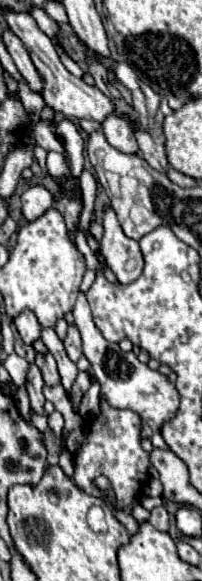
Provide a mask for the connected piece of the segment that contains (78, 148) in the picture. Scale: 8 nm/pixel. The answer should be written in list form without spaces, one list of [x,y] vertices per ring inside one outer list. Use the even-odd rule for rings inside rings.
[[[62,119],[54,125],[54,133],[58,135],[58,139],[62,141],[68,157],[70,157],[70,169],[72,169],[72,175],[74,177],[80,177],[82,173],[82,165],[84,165],[84,157],[82,157],[82,151],[84,151],[84,141],[82,141],[82,135],[80,135],[80,129],[74,121],[70,119]]]

